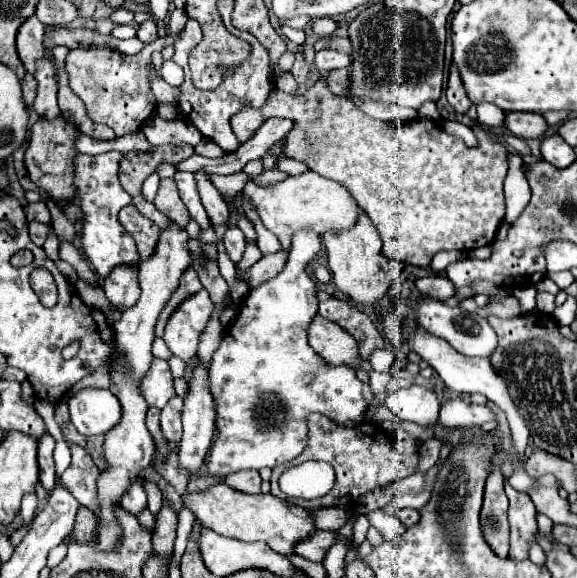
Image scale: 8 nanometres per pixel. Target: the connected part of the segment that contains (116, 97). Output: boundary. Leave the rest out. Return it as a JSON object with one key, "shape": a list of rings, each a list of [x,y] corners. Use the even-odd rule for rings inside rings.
{"shape":[[[168,33],[166,37],[146,45],[138,55],[126,55],[114,49],[72,49],[64,61],[64,69],[68,73],[68,85],[84,101],[88,117],[94,123],[112,127],[118,137],[140,129],[144,119],[148,119],[156,109],[156,101],[148,83],[148,73],[156,71],[150,67],[152,53],[172,45],[178,37],[180,33]]]}

